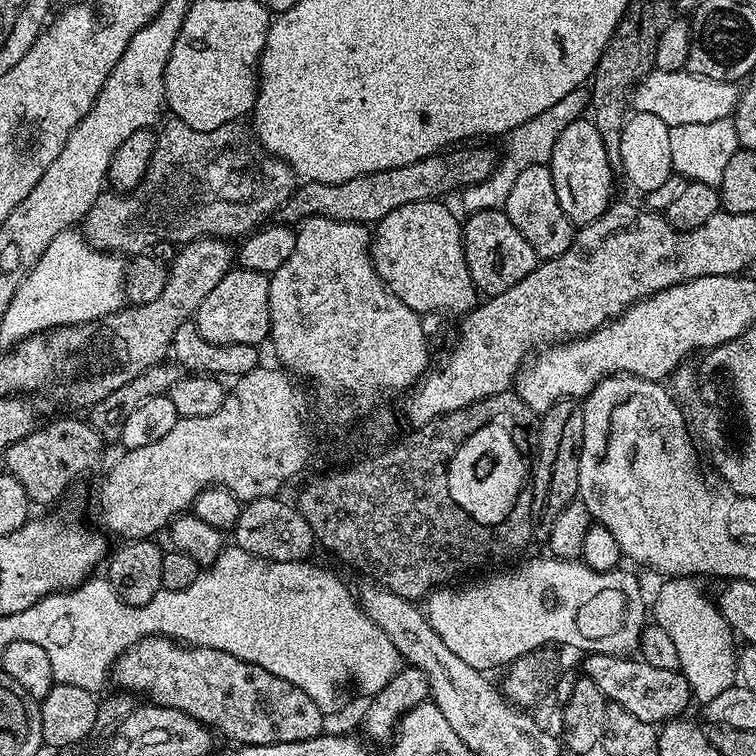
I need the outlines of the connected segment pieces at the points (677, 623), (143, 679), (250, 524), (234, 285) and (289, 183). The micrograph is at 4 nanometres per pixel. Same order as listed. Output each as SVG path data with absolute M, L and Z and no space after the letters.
M674 578L663 581L656 600L654 602L654 622L669 634L677 647L679 671L690 682L693 697L702 704L709 702L715 696L722 694L722 691L728 689L730 685L737 681L738 673L736 670L736 648L732 646L734 633L721 615L719 607L704 593L700 592L698 583L692 578Z
M147 636L138 642L134 642L134 646L130 646L120 655L115 662L112 663L110 673L111 683L116 683L117 689L125 692L131 692L140 698L147 698L151 703L161 704L167 708L174 710L182 710L186 714L190 714L190 718L194 718L200 724L212 729L213 733L229 736L229 741L235 742L237 745L246 744L277 744L278 742L302 742L306 738L314 738L321 735L325 731L324 720L325 713L321 712L320 707L314 702L314 698L310 698L310 694L306 694L302 690L298 690L298 686L294 686L290 682L286 682L286 678L278 678L278 674L270 674L270 670L262 670L262 666L246 662L242 658L234 658L232 654L226 654L222 650L214 650L213 648L194 648L187 644L180 643L179 640L172 640L169 636Z
M267 496L257 500L247 501L241 507L236 527L231 529L230 536L234 539L235 547L246 550L261 560L277 560L278 562L304 562L309 559L312 547L317 547L316 535L310 530L310 522L302 518L300 509L280 500L276 496Z
M233 267L206 294L200 309L194 317L202 338L215 344L255 344L263 345L269 339L272 323L270 322L270 290L269 277L262 272L249 268Z
M172 118L169 124L165 126L164 133L161 131L156 138L156 149L150 158L148 173L144 176L144 181L134 189L134 194L117 194L112 190L105 190L100 193L96 199L96 204L84 215L82 221L82 235L93 248L99 248L101 252L110 252L113 254L144 254L147 253L156 244L162 241L170 242L177 246L183 246L192 240L203 240L205 238L233 238L240 236L244 238L249 235L261 223L263 216L279 213L281 206L292 197L292 193L298 187L298 177L293 172L292 167L285 160L279 160L272 152L267 152L257 140L255 131L247 123L233 122L226 126L218 126L218 130L203 132L194 130L186 126L182 121Z

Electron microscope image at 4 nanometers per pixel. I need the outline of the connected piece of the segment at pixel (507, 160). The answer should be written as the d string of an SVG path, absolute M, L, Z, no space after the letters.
M577 93L567 95L561 101L550 106L549 110L544 110L542 114L532 118L530 122L524 123L520 128L505 135L505 154L503 152L499 157L495 170L482 183L473 184L461 191L460 202L466 210L465 213L471 214L486 209L503 209L518 174L530 165L545 163L551 157L558 134L572 122L581 119L582 112L580 112L578 97Z

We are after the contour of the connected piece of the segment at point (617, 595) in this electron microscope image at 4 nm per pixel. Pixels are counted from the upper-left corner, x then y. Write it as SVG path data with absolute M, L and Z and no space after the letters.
M547 558L548 560L528 560L525 564L517 563L513 572L504 572L508 570L500 570L497 576L488 576L481 584L468 584L465 588L452 589L452 586L440 586L435 589L427 597L426 615L430 626L438 634L438 638L442 638L442 642L446 646L450 646L450 650L454 650L454 654L458 654L458 658L462 658L462 662L466 662L466 666L474 666L481 670L489 670L488 668L500 668L517 660L518 657L524 656L528 652L534 652L545 647L547 640L553 640L556 644L565 644L568 648L577 648L580 654L606 654L607 656L628 656L635 653L640 646L640 635L646 623L644 617L644 592L640 589L640 584L636 581L636 576L632 572L624 572L625 570L617 570L614 572L598 572L590 570L583 562L576 560L557 560L555 558Z

